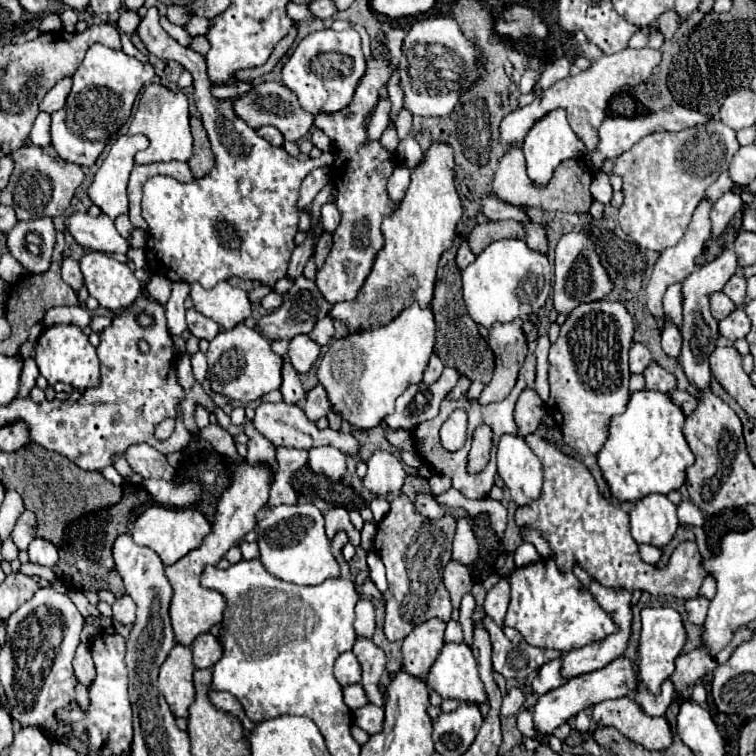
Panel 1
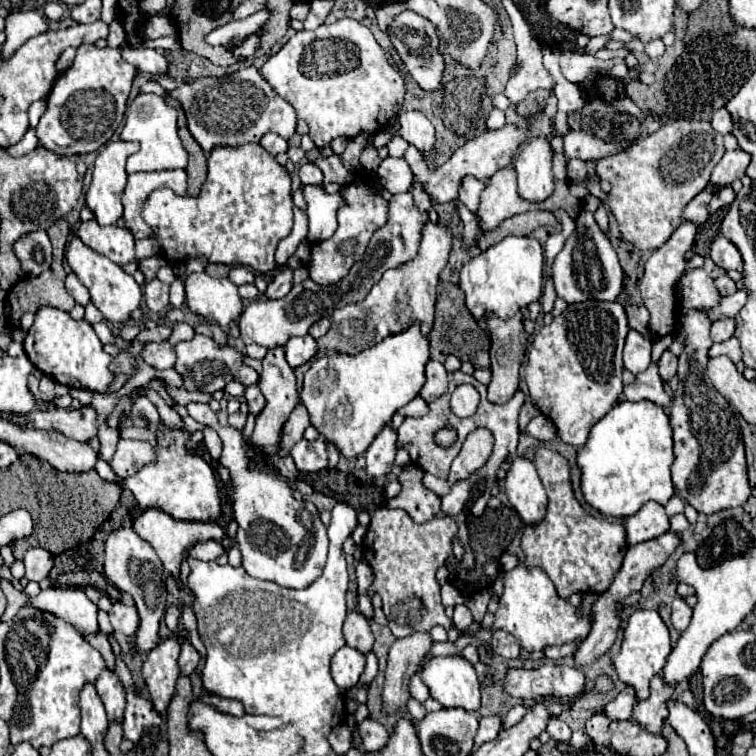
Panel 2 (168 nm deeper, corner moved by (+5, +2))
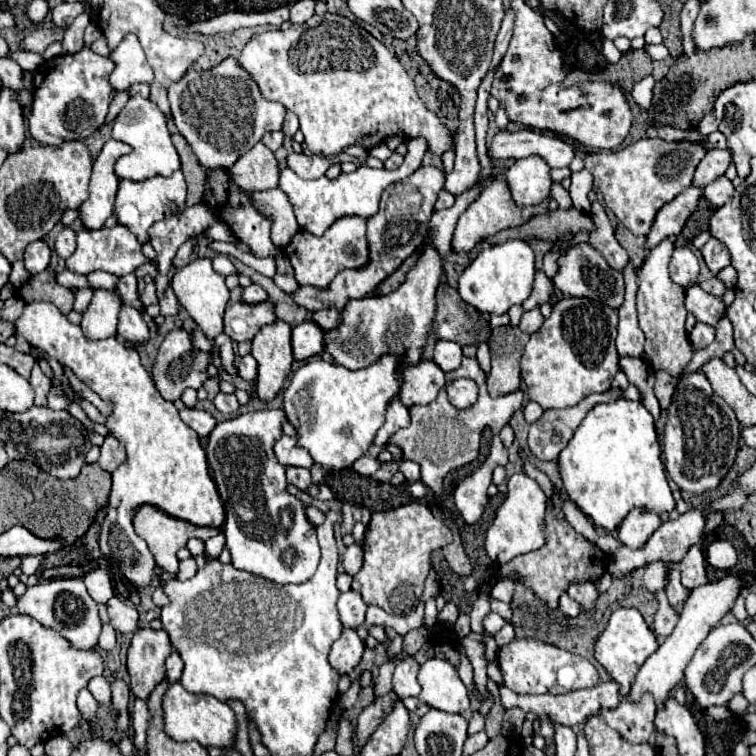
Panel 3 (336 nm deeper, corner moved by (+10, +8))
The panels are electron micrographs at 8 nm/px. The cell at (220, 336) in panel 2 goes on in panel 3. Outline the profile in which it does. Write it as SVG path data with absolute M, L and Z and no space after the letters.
M221 334L213 340L213 354L217 354L221 358L221 364L223 364L223 370L229 374L229 376L239 376L233 360L235 360L235 352L233 352L233 340L227 336L227 334Z

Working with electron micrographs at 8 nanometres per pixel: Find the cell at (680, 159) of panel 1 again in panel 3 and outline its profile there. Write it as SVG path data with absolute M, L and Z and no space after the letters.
M641 138L639 142L615 152L589 154L585 158L585 168L593 174L595 186L601 190L605 204L613 210L619 222L635 236L647 236L653 228L657 212L691 186L693 174L705 154L707 144L701 142L665 142L661 138Z

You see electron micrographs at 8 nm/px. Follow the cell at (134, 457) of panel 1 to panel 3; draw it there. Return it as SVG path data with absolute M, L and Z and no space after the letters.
M107 436L103 446L101 446L101 458L99 458L99 466L107 472L115 472L123 462L127 460L127 452L125 452L125 446L113 438L113 436Z

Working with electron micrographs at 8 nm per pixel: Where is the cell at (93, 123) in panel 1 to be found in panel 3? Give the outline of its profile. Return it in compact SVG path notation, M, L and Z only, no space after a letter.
M89 46L75 54L61 54L43 62L33 74L33 110L29 118L31 136L43 146L59 146L65 140L87 140L107 118L117 90L109 84L115 62L95 54Z

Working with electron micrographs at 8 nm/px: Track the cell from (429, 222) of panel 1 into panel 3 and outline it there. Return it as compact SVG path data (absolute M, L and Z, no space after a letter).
M425 242L415 266L407 272L405 282L389 294L369 294L359 300L351 300L339 310L341 322L333 330L325 332L325 352L345 368L365 368L379 360L385 352L403 354L403 364L417 364L431 332L435 316L435 290L441 282L443 260L431 242Z

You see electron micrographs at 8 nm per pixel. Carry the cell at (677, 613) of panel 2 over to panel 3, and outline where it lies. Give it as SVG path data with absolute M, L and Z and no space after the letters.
M659 592L657 594L657 600L659 600L659 610L657 610L657 614L655 614L655 624L653 624L653 628L655 628L655 634L657 634L657 638L667 638L671 632L673 632L673 628L675 628L675 624L677 624L677 620L679 620L679 614L673 610L673 606L669 604L669 600L667 600L667 596L665 596L665 592Z

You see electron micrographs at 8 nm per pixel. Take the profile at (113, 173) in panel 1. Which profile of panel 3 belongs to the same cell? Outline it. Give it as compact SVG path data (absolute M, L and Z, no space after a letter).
M107 140L105 146L101 148L99 156L95 158L93 162L93 174L91 174L91 182L89 182L89 198L81 204L79 212L81 212L81 220L83 220L83 226L89 228L89 230L97 230L97 228L103 228L105 220L113 214L113 202L115 202L115 194L117 194L117 186L119 186L119 178L115 174L115 162L123 156L123 154L129 154L133 148L125 142L119 142L119 140Z

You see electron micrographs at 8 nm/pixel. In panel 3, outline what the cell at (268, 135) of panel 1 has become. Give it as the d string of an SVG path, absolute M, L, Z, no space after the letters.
M267 132L267 134L263 136L263 140L261 140L261 142L263 142L269 150L273 150L273 152L275 152L277 148L281 148L281 146L283 146L283 136L285 136L283 132Z

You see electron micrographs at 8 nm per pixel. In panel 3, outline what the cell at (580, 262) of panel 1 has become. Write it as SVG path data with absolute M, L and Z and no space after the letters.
M581 242L581 244L567 246L565 252L561 252L561 256L557 258L557 264L559 264L559 270L553 278L553 284L565 296L587 296L587 298L599 300L603 304L609 304L615 310L623 304L623 292L625 292L623 274L613 270L607 264L607 260L603 258L603 254L591 246L591 242Z

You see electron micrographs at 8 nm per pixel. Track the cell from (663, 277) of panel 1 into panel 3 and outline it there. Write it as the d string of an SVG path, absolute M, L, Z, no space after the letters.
M665 238L655 248L651 248L645 256L645 262L639 270L639 290L637 290L637 314L639 314L639 326L645 332L645 352L643 360L653 370L667 370L673 376L679 376L683 366L691 360L693 348L687 340L685 332L685 290L671 282L669 278L669 260L673 254L673 238Z

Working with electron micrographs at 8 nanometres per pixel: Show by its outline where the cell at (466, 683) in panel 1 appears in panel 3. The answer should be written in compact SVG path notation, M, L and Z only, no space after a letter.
M429 658L421 668L419 668L419 684L421 684L421 694L419 700L429 704L431 708L443 710L443 712L455 712L455 714L463 714L469 710L469 690L467 686L461 682L457 668L443 658Z

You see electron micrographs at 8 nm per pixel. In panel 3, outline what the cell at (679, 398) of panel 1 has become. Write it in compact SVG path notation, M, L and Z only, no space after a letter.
M611 388L601 394L587 396L581 404L565 410L547 410L529 430L529 448L541 460L555 460L559 452L569 444L575 430L587 416L587 412L601 402L615 402L623 396L621 388Z

